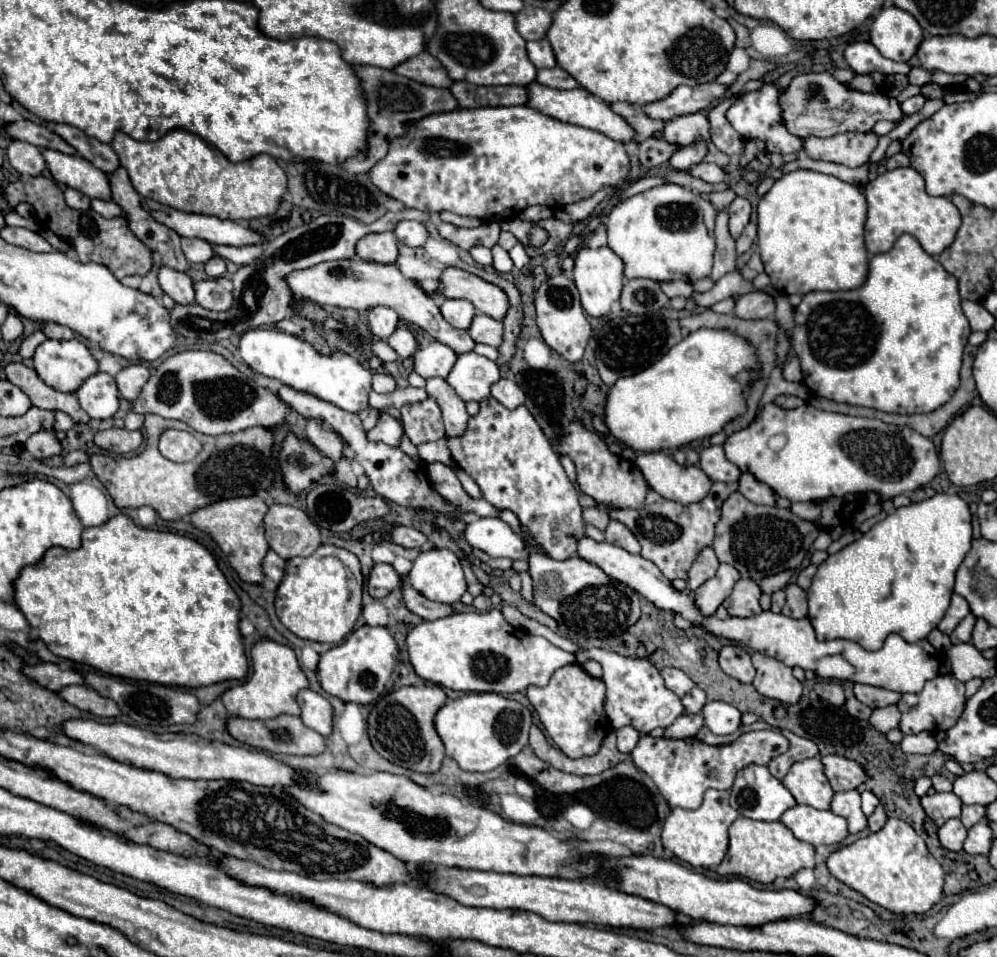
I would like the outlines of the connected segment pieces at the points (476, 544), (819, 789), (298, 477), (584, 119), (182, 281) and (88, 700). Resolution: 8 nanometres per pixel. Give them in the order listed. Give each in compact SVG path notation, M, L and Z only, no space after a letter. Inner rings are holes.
M483 517L469 523L465 539L473 549L481 549L491 557L521 559L525 555L523 537L497 517Z
M819 757L797 761L783 779L783 785L791 791L797 803L815 809L831 809L829 805L835 793L823 771L825 767Z
M289 433L277 451L277 469L283 473L287 489L291 493L301 493L317 479L331 473L331 459L323 457L309 441Z
M531 83L531 85L527 85L527 89L531 89L531 101L527 105L545 113L545 115L549 115L549 117L553 117L553 119L599 131L599 133L607 135L609 139L615 139L615 141L625 143L625 145L633 143L633 139L635 139L635 129L621 115L613 113L609 103L597 99L595 95L591 95L583 87L577 87L577 89L571 89L571 91L559 91L559 89L539 85L539 83Z
M169 267L159 269L159 285L161 289L179 305L191 305L195 303L195 291L193 291L193 281L189 275L173 271Z
M67 685L67 689L59 689L57 695L65 699L69 705L81 711L89 711L97 717L117 717L121 713L111 699L101 697L87 685Z

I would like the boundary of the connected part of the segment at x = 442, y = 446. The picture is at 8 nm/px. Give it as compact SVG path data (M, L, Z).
M439 439L439 441L427 441L421 445L421 461L423 463L435 463L435 461L441 461L445 465L455 465L453 461L453 455L447 447L447 439Z

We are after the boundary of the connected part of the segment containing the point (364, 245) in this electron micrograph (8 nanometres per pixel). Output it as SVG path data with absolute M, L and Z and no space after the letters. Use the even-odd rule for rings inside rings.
M371 233L363 237L357 245L357 255L365 261L375 263L395 263L399 251L397 251L397 237L395 233Z

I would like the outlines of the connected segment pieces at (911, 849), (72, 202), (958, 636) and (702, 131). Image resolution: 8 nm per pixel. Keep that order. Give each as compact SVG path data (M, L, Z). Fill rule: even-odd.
M889 819L881 831L831 853L827 867L841 883L891 913L925 915L943 897L943 867L913 827L901 819Z
M65 187L65 189L63 189L63 197L65 197L65 203L67 203L69 207L73 207L73 209L81 209L81 211L89 209L89 201L91 201L91 199L89 199L87 195L71 189L71 187Z
M967 615L967 617L955 627L955 631L949 635L949 637L951 637L951 643L969 643L969 641L971 641L973 625L975 625L975 617L973 617L973 615Z
M693 113L687 117L675 117L667 123L667 129L663 131L667 141L679 141L679 147L691 145L697 139L709 141L709 121L701 113Z

